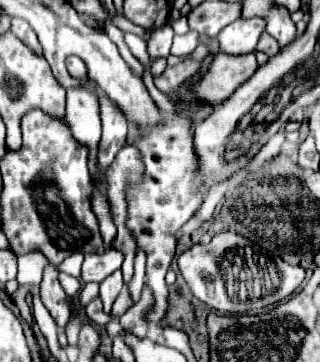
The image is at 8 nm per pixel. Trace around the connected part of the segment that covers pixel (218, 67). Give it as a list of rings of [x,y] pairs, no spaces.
[[[254,52],[248,55],[218,53],[200,83],[196,83],[194,93],[200,101],[214,107],[230,97],[244,81],[248,81],[258,67]]]

